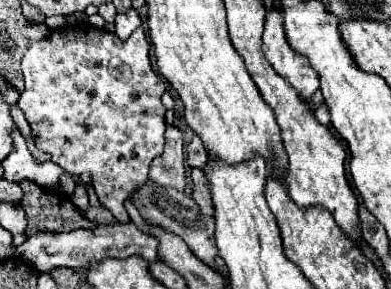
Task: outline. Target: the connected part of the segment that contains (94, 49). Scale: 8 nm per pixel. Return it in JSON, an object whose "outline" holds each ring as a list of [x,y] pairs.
{"outline":[[[89,23],[65,25],[51,31],[43,41],[33,43],[21,63],[25,91],[17,105],[23,109],[37,149],[51,155],[69,175],[91,173],[91,185],[105,209],[109,209],[119,223],[129,223],[123,201],[147,181],[151,161],[163,153],[165,147],[165,107],[161,95],[165,83],[155,75],[149,61],[149,43],[143,27],[135,29],[129,39],[119,39],[113,31],[97,29]]]}

